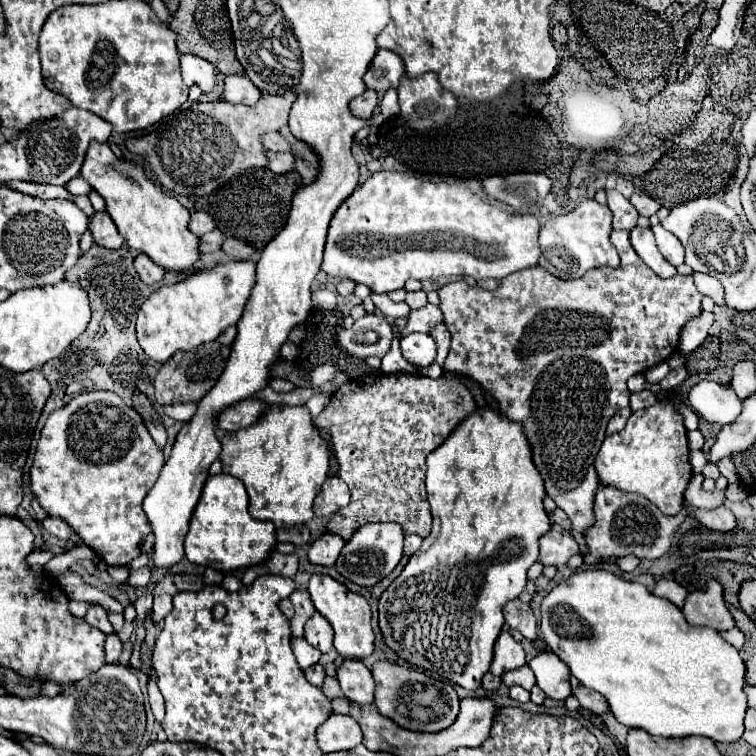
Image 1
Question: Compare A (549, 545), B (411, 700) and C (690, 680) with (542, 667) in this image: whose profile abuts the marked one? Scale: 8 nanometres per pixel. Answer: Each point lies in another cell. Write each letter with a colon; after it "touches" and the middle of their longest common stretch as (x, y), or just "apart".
A: apart
B: apart
C: touches (560, 659)

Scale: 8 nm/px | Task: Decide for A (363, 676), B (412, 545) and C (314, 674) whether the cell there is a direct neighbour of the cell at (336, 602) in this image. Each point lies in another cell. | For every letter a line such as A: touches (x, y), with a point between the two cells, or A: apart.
A: touches (351, 658)
B: apart
C: apart

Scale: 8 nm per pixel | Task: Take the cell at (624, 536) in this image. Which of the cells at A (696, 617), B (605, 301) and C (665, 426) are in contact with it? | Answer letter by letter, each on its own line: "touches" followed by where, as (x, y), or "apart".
A: apart
B: touches (593, 511)
C: touches (642, 495)

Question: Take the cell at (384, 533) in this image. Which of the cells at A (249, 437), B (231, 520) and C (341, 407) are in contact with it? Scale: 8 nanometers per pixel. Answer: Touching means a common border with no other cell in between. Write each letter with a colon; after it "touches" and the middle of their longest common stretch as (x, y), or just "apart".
A: apart
B: apart
C: touches (377, 523)

